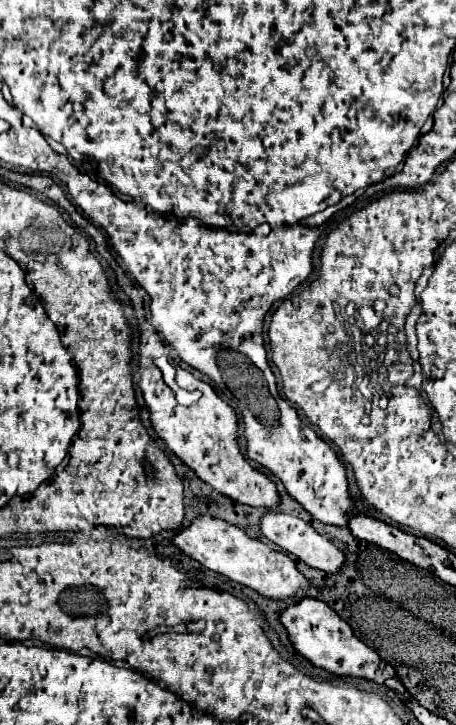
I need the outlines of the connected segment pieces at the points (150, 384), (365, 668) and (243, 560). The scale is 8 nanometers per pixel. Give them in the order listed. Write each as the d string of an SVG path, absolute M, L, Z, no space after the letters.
M120 270L118 274L118 284L120 288L128 294L128 298L132 298L132 306L134 306L134 316L138 318L140 324L140 344L138 344L138 354L140 354L140 390L144 396L144 402L148 406L150 412L150 422L154 432L166 442L166 446L186 464L190 466L200 480L204 480L206 484L210 484L214 490L218 490L220 494L242 502L242 504L250 504L250 506L276 506L278 504L278 492L274 482L258 472L256 468L252 468L248 464L248 460L244 458L244 454L238 448L236 442L236 428L238 428L238 420L234 410L214 392L214 388L202 380L196 380L190 372L180 370L180 380L194 380L194 388L202 390L202 398L200 402L192 404L192 406L180 406L176 402L176 398L172 396L172 392L168 390L168 386L162 380L162 372L156 368L154 360L158 356L164 354L164 340L162 336L148 324L148 320L144 318L144 304L142 298L136 294L130 278L126 274L122 274Z
M306 596L306 598L286 606L280 612L278 620L286 628L294 650L318 668L324 668L324 670L338 674L338 676L368 678L368 680L374 680L376 684L384 684L388 678L398 678L396 670L388 662L384 662L372 648L368 648L360 638L356 638L350 624L344 622L322 600Z
M200 514L188 528L178 530L172 538L172 544L192 560L198 560L208 570L224 574L226 578L244 584L274 600L288 598L308 588L306 578L296 570L296 564L288 554L278 552L266 546L264 542L252 540L250 536L246 536L242 528L228 524L222 518L214 518L210 514Z

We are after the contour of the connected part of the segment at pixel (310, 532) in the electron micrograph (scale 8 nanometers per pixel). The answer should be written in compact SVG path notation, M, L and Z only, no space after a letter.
M266 512L260 518L260 530L262 530L262 534L270 542L274 542L276 546L280 546L288 554L294 554L298 560L306 562L312 568L318 568L318 570L324 570L324 572L332 572L334 574L334 572L340 570L340 566L344 562L344 554L330 540L326 540L324 536L320 536L308 522L300 520L298 516L282 514L282 512Z

